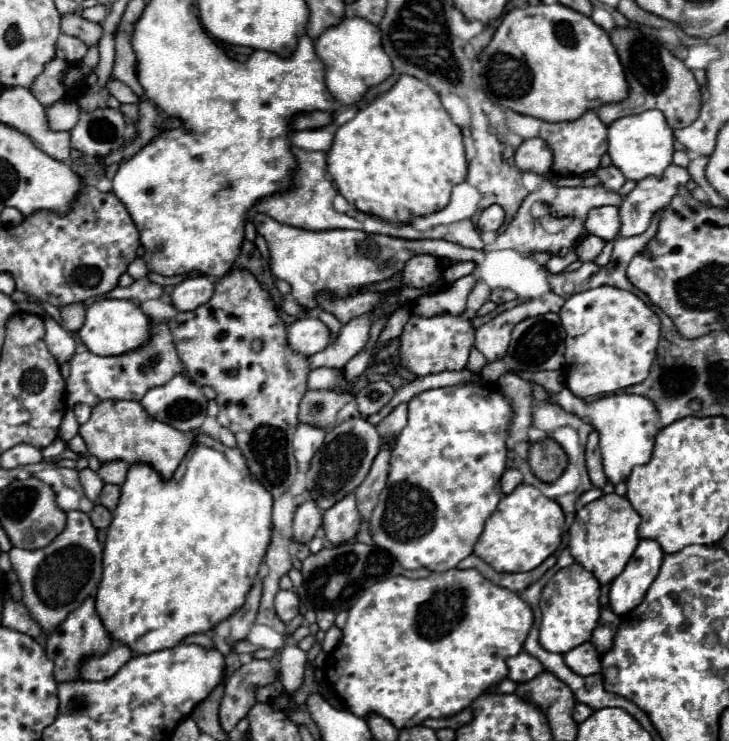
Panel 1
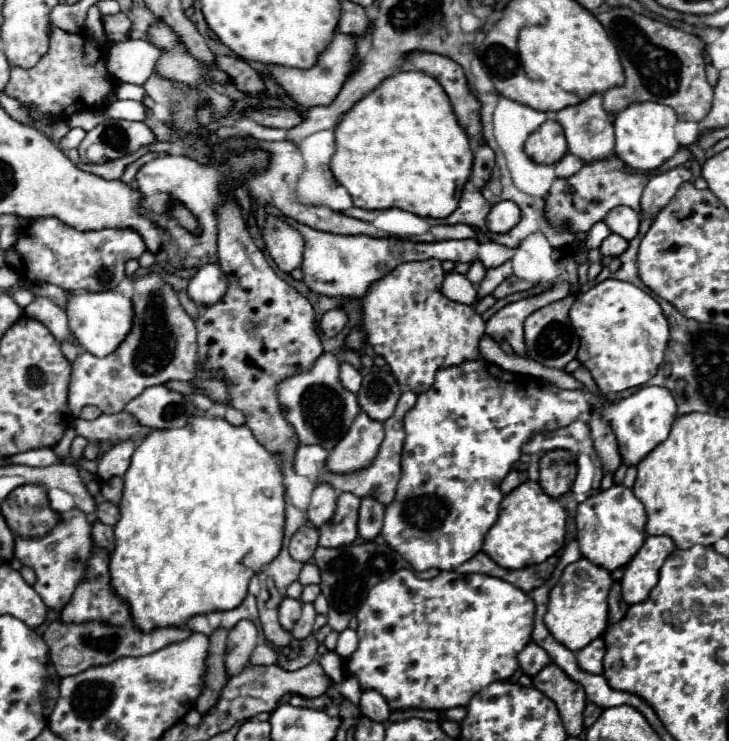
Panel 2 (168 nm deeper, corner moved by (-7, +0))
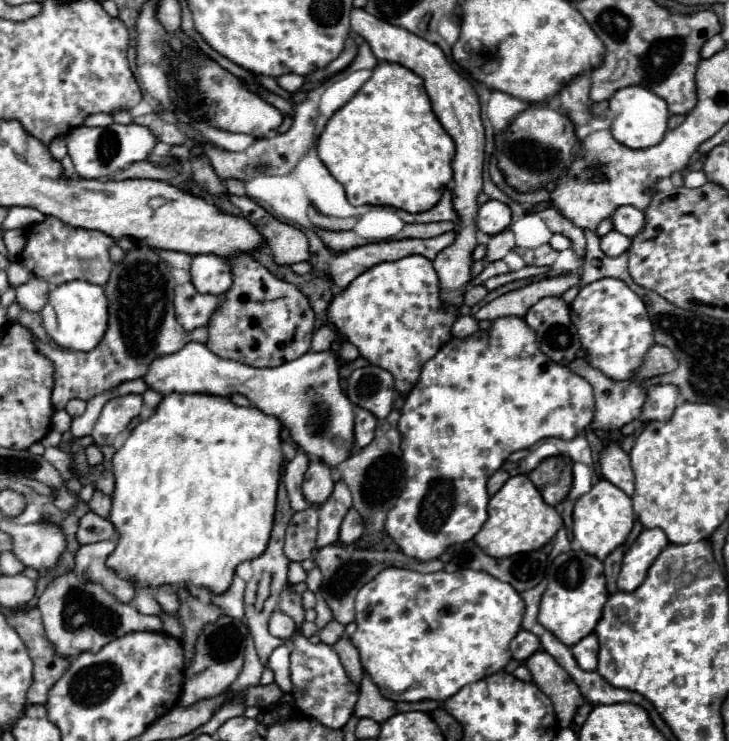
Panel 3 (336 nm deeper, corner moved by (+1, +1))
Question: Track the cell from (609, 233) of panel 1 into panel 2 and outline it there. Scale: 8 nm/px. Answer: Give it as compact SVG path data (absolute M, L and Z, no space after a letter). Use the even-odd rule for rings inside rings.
M615 207L615 209L607 215L605 223L609 225L609 229L611 229L613 233L617 233L617 235L621 235L623 239L631 241L631 239L637 235L637 231L639 231L641 217L639 217L639 213L633 211L631 207Z

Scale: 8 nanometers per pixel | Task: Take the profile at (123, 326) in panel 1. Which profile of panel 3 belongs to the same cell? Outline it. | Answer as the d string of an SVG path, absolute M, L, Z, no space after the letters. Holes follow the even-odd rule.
M83 280L61 284L57 290L49 294L49 302L41 310L41 318L47 334L61 348L83 352L93 350L107 332L107 296L103 294L103 286Z

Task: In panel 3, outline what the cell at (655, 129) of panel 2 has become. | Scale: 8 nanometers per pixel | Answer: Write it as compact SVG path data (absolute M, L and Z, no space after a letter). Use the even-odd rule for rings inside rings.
M627 86L617 90L609 98L609 108L615 114L613 124L611 124L611 134L613 138L631 148L631 150L645 150L651 146L657 146L663 140L663 134L667 132L667 120L669 120L669 110L663 98L655 96L643 86Z

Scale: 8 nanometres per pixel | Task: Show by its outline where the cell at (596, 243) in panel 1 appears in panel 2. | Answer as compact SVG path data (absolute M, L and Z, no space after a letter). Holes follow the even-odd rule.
M611 233L611 235L601 243L599 251L601 251L603 255L613 255L613 257L617 257L617 255L621 255L627 247L629 247L629 241L627 241L627 239L623 239L621 235Z

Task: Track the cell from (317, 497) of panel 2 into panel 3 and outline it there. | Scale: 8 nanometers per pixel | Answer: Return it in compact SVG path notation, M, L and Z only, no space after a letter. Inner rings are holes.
M311 462L305 472L305 482L303 482L305 500L313 506L321 506L331 496L331 490L333 490L331 468L321 462Z

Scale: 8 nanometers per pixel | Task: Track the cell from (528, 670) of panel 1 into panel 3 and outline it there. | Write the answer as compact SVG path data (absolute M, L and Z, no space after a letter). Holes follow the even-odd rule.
M521 630L513 640L511 640L511 652L513 652L513 658L519 660L519 662L525 662L531 654L535 654L535 650L541 648L541 642L535 634L527 632L527 630Z

